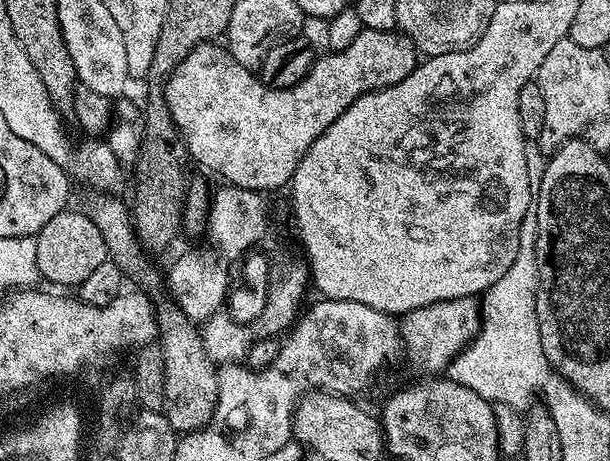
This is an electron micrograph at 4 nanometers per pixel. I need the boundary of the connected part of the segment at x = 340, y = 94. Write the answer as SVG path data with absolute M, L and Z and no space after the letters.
M362 29L360 36L356 36L356 40L352 40L352 44L348 44L348 48L343 50L335 50L326 52L326 55L319 57L315 61L314 67L309 74L304 76L304 80L300 80L292 88L287 90L273 90L270 86L262 83L261 77L257 73L252 72L251 67L240 64L240 60L236 60L230 54L229 49L225 45L219 44L217 41L202 42L196 48L192 48L192 52L188 52L188 56L184 56L184 60L170 74L164 83L164 101L168 112L172 116L172 120L176 124L176 128L182 133L182 139L186 145L186 153L191 159L194 158L206 170L211 170L214 174L222 177L223 183L231 186L239 186L245 190L257 190L259 192L267 192L266 190L278 190L289 183L290 178L296 172L296 168L300 164L300 160L304 156L304 152L308 152L308 148L313 142L325 132L330 125L345 112L350 105L360 96L370 94L373 90L382 90L386 86L392 84L400 84L400 80L404 80L404 76L408 76L414 71L415 66L420 61L420 51L414 47L414 41L406 34L399 32L397 29L392 30L367 30Z

